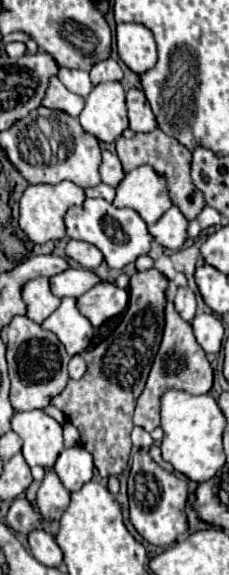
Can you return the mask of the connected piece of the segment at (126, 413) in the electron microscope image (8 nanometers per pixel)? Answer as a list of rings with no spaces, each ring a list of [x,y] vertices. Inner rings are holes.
[[[156,268],[134,274],[128,286],[128,308],[124,310],[118,330],[98,346],[82,352],[82,358],[88,364],[86,374],[80,380],[68,380],[62,394],[52,398],[52,404],[78,428],[80,442],[94,456],[94,466],[102,478],[118,476],[128,466],[132,446],[130,430],[134,428],[132,414],[160,346],[166,288],[168,280]]]

